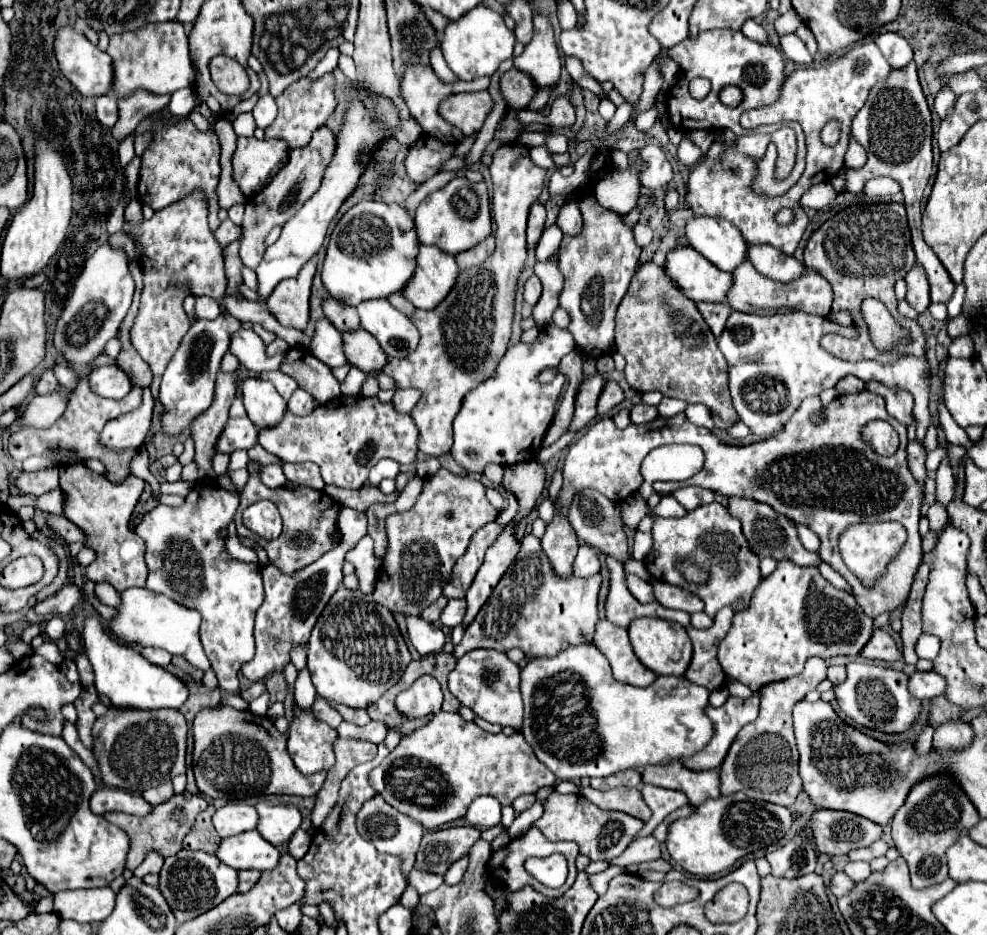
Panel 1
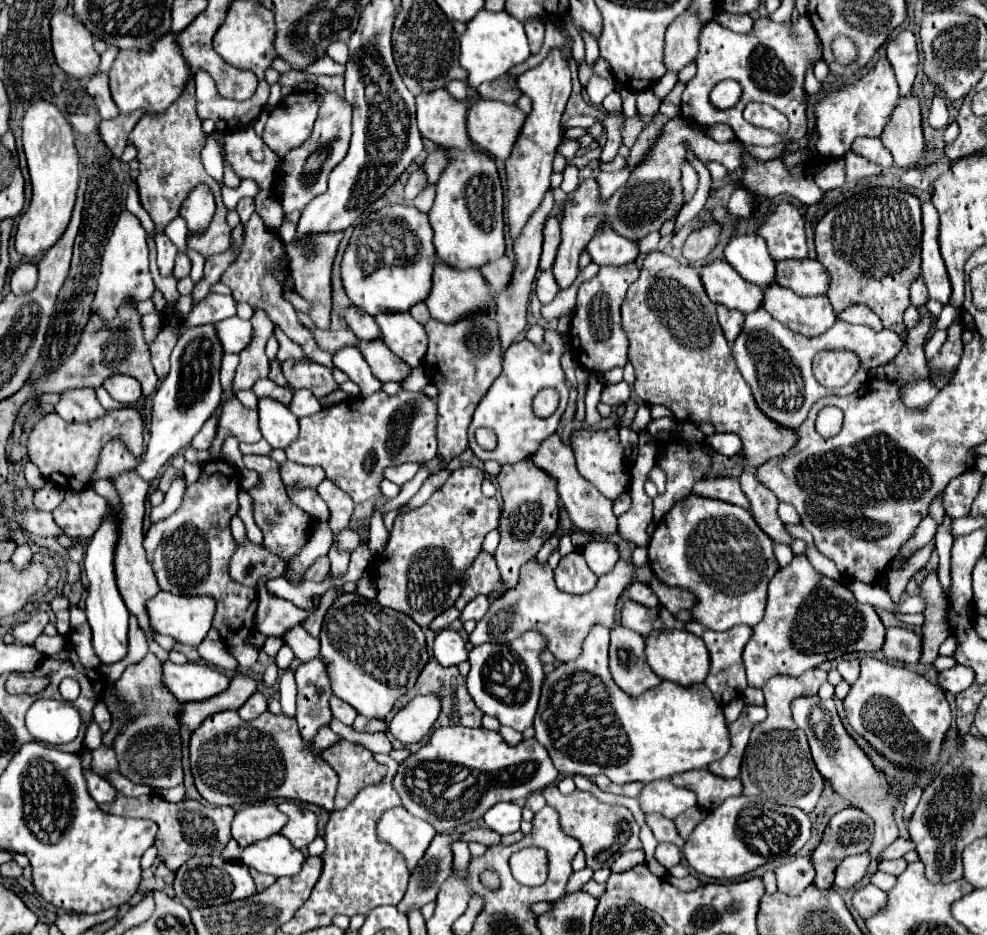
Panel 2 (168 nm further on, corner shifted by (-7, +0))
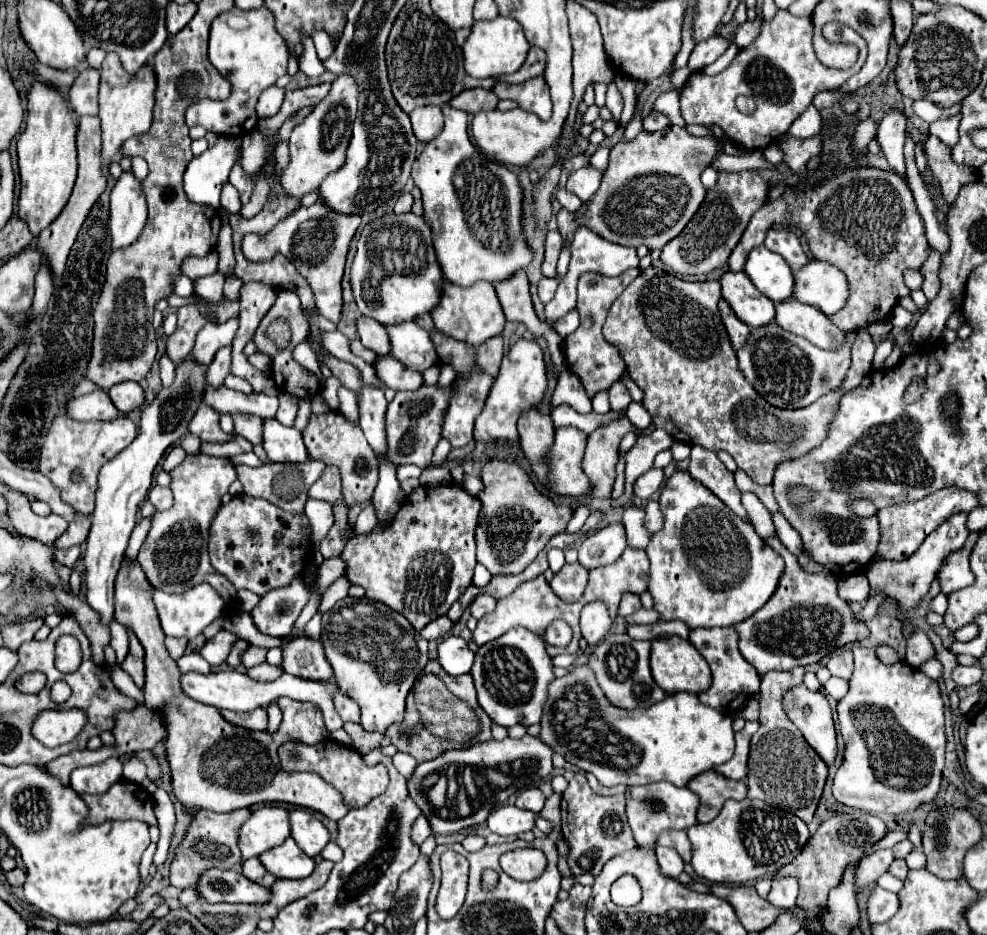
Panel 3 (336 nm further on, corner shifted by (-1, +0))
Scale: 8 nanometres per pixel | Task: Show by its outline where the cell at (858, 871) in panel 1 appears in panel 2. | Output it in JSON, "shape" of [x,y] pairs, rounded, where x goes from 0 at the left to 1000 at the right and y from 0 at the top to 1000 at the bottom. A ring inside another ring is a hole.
{"shape":[[[887,932],[882,938],[880,938],[880,944],[884,944],[887,949],[895,951],[895,953],[901,953],[905,947],[907,947],[907,938],[899,936],[899,934],[893,934],[893,932]]]}

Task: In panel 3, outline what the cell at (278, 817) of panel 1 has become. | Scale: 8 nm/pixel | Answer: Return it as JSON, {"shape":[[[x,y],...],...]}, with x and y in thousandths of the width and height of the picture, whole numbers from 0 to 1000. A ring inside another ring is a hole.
{"shape":[[[307,865],[293,867],[293,878],[297,889],[295,895],[313,917],[321,917],[327,910],[327,906],[333,902],[331,884],[323,876],[319,876],[313,867]]]}

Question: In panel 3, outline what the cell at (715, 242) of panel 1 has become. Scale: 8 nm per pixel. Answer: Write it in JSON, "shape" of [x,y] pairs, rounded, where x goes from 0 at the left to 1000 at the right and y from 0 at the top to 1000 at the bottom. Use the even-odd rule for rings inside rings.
{"shape":[[[775,262],[765,264],[759,271],[755,292],[763,298],[765,307],[773,311],[781,322],[793,324],[795,320],[803,320],[803,290],[797,286],[791,273],[779,268]]]}

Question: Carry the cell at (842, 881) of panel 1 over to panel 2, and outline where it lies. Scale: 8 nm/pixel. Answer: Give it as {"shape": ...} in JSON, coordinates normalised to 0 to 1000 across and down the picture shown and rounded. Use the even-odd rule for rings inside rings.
{"shape":[[[874,947],[864,955],[864,970],[870,974],[872,981],[882,981],[891,972],[899,968],[897,953],[889,951],[887,947]]]}

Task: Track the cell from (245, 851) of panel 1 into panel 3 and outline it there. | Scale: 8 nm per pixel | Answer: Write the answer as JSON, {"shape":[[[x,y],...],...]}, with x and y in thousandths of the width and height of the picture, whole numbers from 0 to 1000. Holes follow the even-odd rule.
{"shape":[[[291,897],[287,904],[275,910],[268,910],[266,914],[262,914],[262,919],[268,929],[283,940],[309,940],[321,925],[319,919],[309,914],[297,897]]]}

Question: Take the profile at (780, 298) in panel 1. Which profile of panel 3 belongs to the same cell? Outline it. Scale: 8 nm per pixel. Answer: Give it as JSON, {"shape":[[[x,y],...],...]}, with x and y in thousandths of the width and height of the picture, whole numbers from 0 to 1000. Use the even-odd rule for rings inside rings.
{"shape":[[[805,320],[785,326],[787,341],[785,345],[799,356],[812,358],[830,373],[848,375],[856,365],[856,354],[846,350],[842,341],[832,335],[828,328],[810,324]]]}

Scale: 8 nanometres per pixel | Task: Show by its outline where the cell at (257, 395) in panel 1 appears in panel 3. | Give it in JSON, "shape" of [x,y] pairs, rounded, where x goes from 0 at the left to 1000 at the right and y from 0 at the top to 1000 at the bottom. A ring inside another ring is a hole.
{"shape":[[[268,448],[266,455],[266,478],[273,493],[277,495],[309,495],[313,493],[311,478],[305,461],[289,457],[279,448]]]}

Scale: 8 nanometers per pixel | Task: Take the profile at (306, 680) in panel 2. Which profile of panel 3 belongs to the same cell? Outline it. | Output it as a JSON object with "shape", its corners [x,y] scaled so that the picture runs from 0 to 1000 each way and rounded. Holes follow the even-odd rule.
{"shape":[[[303,679],[295,683],[277,683],[277,690],[287,694],[287,716],[291,720],[319,728],[333,728],[337,724],[337,716],[329,705],[323,683]]]}

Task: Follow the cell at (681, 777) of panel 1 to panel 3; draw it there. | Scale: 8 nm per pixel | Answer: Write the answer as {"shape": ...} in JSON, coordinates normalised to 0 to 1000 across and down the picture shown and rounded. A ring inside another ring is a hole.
{"shape":[[[714,825],[714,827],[706,829],[704,833],[698,835],[696,842],[702,848],[706,848],[710,855],[710,863],[706,870],[708,880],[722,878],[728,872],[728,867],[737,855],[751,857],[757,852],[757,840],[753,835],[737,833],[737,831],[728,829],[726,825]]]}

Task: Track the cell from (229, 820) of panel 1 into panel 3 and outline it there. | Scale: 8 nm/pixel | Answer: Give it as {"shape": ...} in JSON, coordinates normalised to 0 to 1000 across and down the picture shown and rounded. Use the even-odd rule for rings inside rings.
{"shape":[[[268,861],[256,867],[254,876],[244,884],[242,906],[246,919],[264,914],[277,906],[283,906],[293,891],[293,867],[287,863]]]}

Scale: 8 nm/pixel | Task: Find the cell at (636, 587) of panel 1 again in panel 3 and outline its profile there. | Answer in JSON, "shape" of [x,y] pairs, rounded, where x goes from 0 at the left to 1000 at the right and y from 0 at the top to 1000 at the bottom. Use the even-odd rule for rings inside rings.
{"shape":[[[635,634],[635,636],[631,636],[631,641],[629,641],[629,645],[627,645],[627,653],[625,653],[625,658],[635,660],[635,658],[647,653],[647,651],[649,651],[649,643],[647,643],[647,639],[641,636],[641,634]]]}

